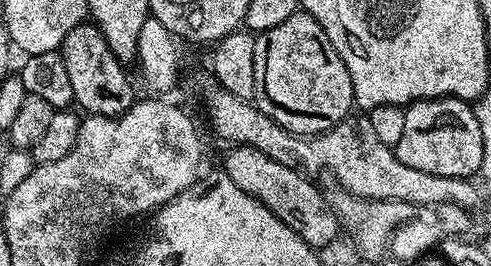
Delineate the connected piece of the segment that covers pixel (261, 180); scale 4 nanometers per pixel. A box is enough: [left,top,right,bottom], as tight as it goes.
[222,144,340,248]

